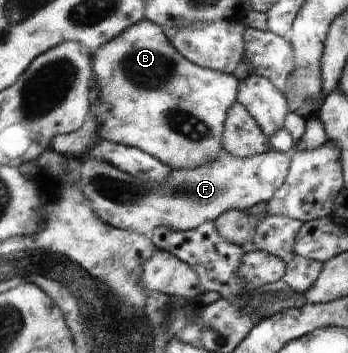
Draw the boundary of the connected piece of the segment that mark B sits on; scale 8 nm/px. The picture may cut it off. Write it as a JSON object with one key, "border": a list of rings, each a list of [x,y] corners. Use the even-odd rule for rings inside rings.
{"border":[[[142,19],[125,33],[106,43],[93,54],[98,98],[93,102],[99,136],[117,145],[136,147],[156,157],[172,170],[193,171],[217,160],[223,150],[224,124],[228,112],[237,102],[240,82],[232,74],[195,65],[183,56],[164,36],[163,28]]]}

